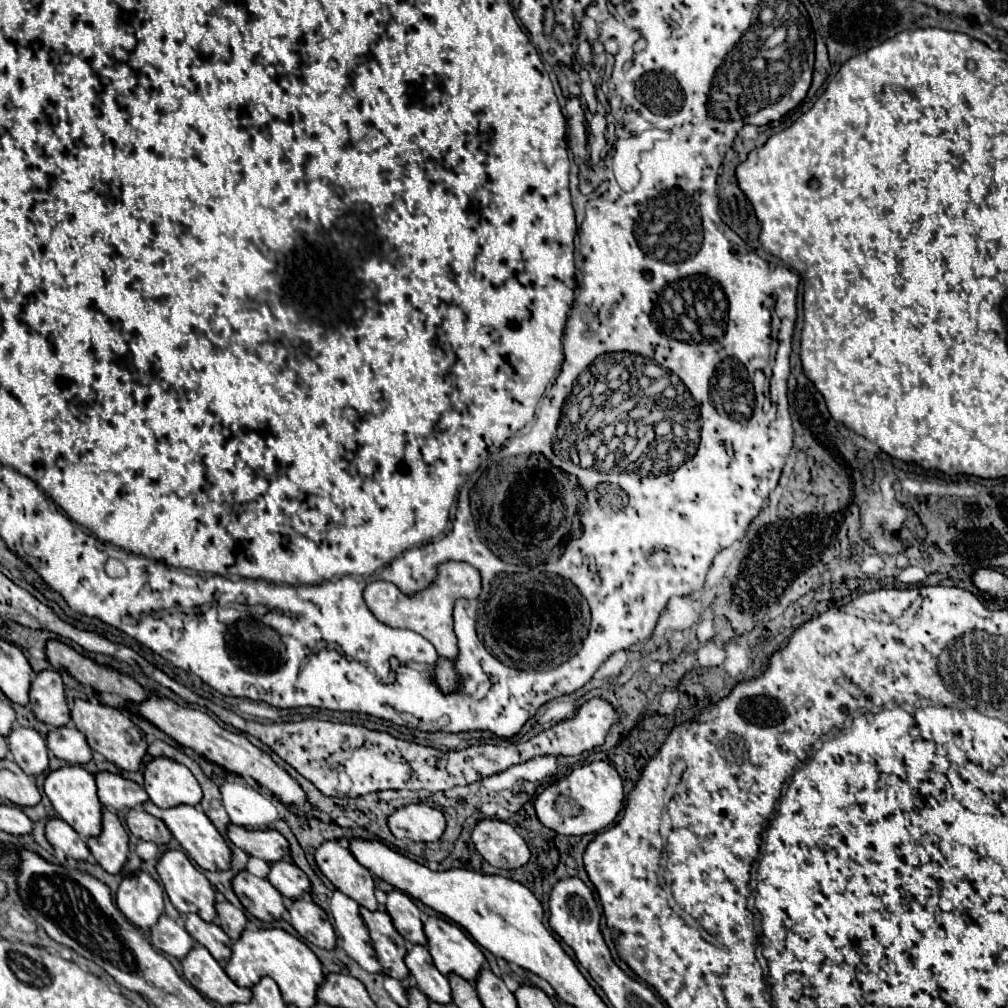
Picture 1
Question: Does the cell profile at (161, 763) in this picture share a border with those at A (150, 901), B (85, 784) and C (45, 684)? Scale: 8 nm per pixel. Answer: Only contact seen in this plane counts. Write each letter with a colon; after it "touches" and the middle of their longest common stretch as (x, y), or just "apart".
A: apart
B: apart
C: apart

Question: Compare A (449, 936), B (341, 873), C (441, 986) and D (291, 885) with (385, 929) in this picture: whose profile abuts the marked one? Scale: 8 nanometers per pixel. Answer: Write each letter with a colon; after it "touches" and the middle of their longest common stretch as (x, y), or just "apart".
A: apart
B: touches (368, 908)
C: touches (404, 961)
D: apart

